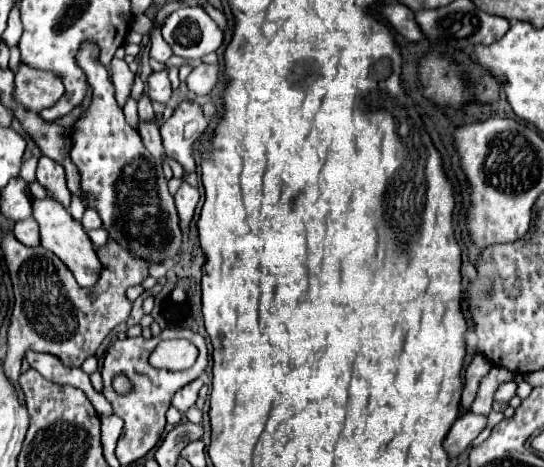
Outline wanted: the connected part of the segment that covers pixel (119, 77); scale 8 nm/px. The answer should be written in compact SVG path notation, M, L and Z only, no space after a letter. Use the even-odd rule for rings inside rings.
M119 58L111 60L111 80L117 90L117 94L115 94L117 102L119 102L119 106L123 106L131 92L131 86L133 86L133 72L125 64L125 60L119 60Z

